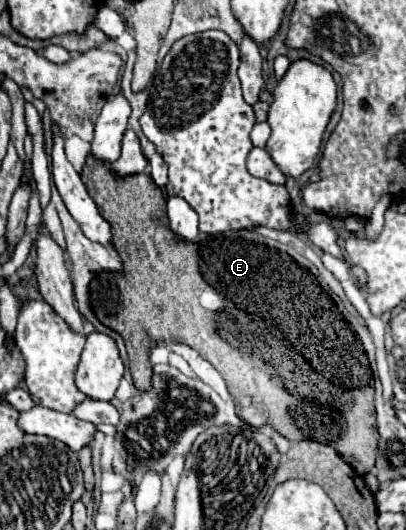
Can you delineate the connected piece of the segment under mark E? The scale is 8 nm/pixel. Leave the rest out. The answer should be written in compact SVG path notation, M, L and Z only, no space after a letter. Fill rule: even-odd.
M88 154L86 164L82 168L82 182L88 188L90 198L96 202L98 212L102 214L102 218L110 224L112 228L112 246L116 248L118 256L122 258L122 266L124 272L98 272L94 276L94 280L90 282L90 308L96 314L96 318L112 328L114 332L118 332L124 338L126 350L128 350L128 360L130 360L130 372L134 378L134 384L138 390L150 390L150 378L152 378L152 366L150 366L150 358L148 358L148 348L152 344L156 344L158 340L178 340L178 342L186 342L188 346L192 346L196 352L200 352L224 378L228 390L236 403L240 416L240 406L244 398L250 398L252 404L264 404L268 410L268 424L272 428L276 428L282 436L290 438L290 440L318 440L322 444L332 446L338 454L342 454L344 462L350 464L358 474L368 472L374 462L376 462L376 454L378 454L378 428L376 428L376 408L374 408L374 386L372 386L372 372L370 372L370 362L368 358L362 356L354 356L354 352L348 350L348 322L344 320L344 316L340 314L340 310L336 308L334 300L330 298L328 292L324 292L316 280L316 276L302 268L298 262L294 262L290 256L280 254L276 248L270 248L266 244L254 244L250 240L244 238L234 238L234 236L208 236L202 242L191 242L176 236L169 228L168 218L166 215L166 200L162 194L162 190L158 186L154 186L152 178L148 174L130 174L130 176L120 176L114 170L110 170L110 164L96 160L92 154ZM210 288L216 298L216 294L220 296L220 310L218 304L212 308L204 308L200 304L200 294L204 294L204 290Z

